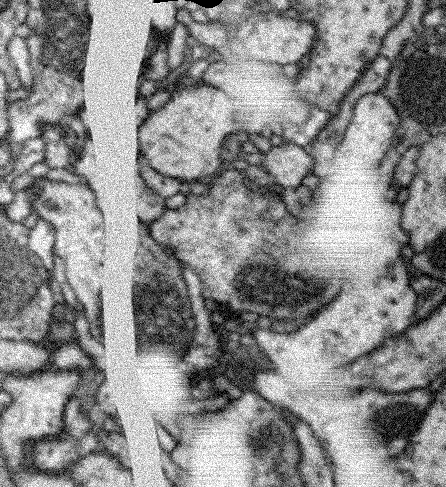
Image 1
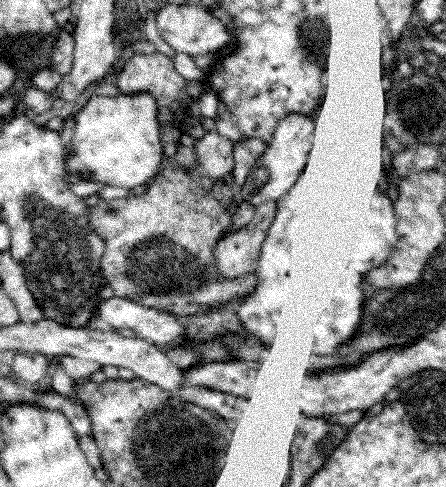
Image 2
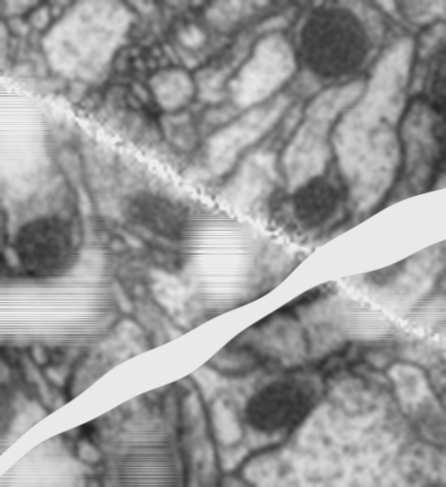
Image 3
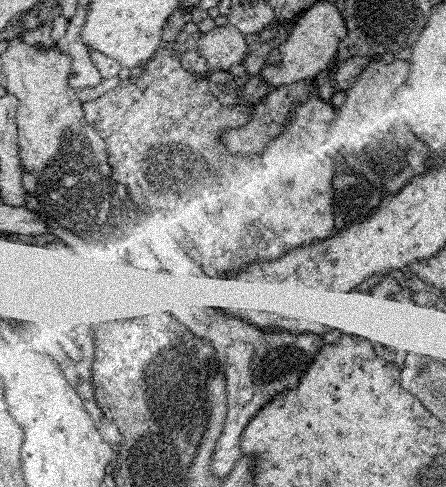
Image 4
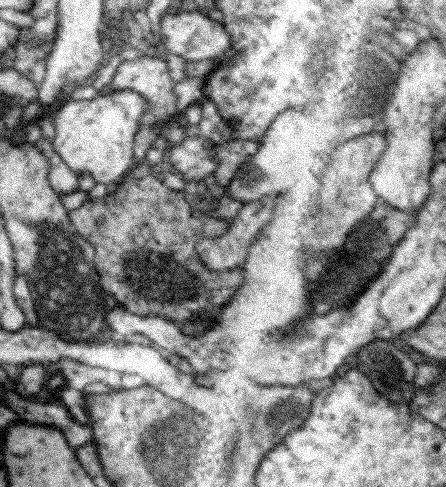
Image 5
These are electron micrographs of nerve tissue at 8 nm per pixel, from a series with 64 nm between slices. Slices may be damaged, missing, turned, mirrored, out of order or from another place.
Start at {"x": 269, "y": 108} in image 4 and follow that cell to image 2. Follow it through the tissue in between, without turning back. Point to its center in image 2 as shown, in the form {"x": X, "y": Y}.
{"x": 240, "y": 253}

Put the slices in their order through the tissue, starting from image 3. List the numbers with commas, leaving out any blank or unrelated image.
3, 1, 4, 5, 2

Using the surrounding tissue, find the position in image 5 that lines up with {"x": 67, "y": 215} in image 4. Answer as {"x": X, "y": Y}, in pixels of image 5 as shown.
{"x": 63, "y": 331}

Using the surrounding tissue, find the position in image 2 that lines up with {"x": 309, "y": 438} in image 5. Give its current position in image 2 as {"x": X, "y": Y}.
{"x": 349, "y": 466}

